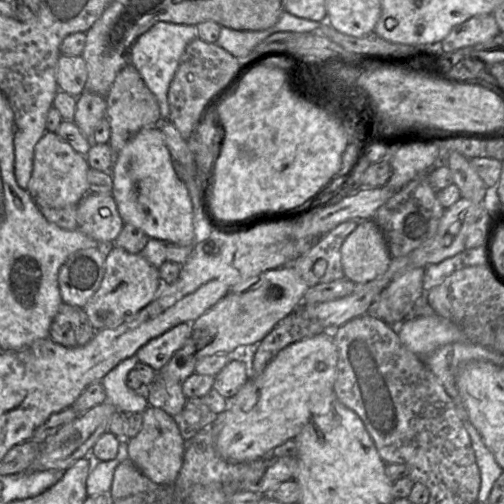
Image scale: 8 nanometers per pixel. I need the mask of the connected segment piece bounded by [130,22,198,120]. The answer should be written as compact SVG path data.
M158 22L139 36L131 47L130 63L134 65L148 89L156 97L162 120L169 120L168 90L178 69L180 58L187 45L196 38L198 38L196 25Z

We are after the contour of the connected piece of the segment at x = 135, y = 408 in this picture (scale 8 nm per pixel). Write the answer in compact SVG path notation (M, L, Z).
M136 355L124 359L112 370L110 370L101 383L106 392L106 400L113 404L116 409L127 413L143 413L149 406L147 391L149 385L142 383L138 389L131 389L127 386L128 373L134 369L139 359Z

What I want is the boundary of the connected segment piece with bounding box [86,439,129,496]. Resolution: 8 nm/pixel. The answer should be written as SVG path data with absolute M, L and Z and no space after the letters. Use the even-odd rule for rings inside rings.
M120 439L116 458L108 461L94 461L86 481L88 496L107 494L110 491L116 467L129 457L126 439Z

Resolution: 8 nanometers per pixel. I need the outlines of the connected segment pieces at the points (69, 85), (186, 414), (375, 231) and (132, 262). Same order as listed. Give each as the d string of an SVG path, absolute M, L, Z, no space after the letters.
M60 55L56 66L58 90L77 97L85 91L87 77L87 66L82 55Z
M202 398L186 399L183 410L175 418L184 441L195 436L199 431L214 421L213 414Z
M363 220L341 247L344 277L355 284L365 284L383 275L391 254L380 227L374 220Z
M113 245L105 251L105 267L101 284L83 310L96 331L115 328L152 302L162 286L159 269L150 264L142 254L131 254Z

